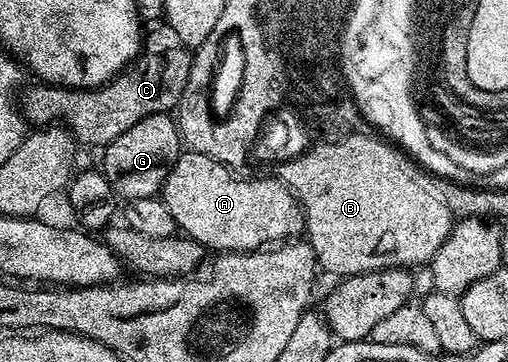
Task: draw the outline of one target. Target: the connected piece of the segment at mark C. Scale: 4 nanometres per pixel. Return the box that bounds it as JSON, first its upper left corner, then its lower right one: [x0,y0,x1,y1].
[18,21,193,149]

